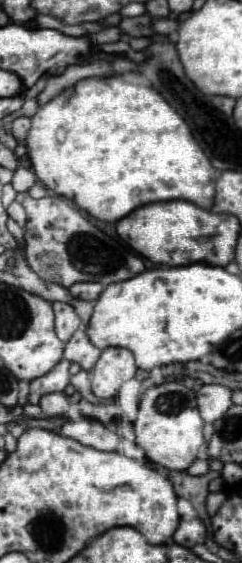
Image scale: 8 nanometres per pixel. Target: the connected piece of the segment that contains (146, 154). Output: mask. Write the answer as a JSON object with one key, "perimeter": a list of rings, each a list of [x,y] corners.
{"perimeter":[[[118,76],[82,80],[36,112],[25,146],[42,184],[102,222],[120,222],[140,206],[166,200],[188,200],[200,208],[212,208],[216,170],[182,116],[150,86],[128,84]]]}

